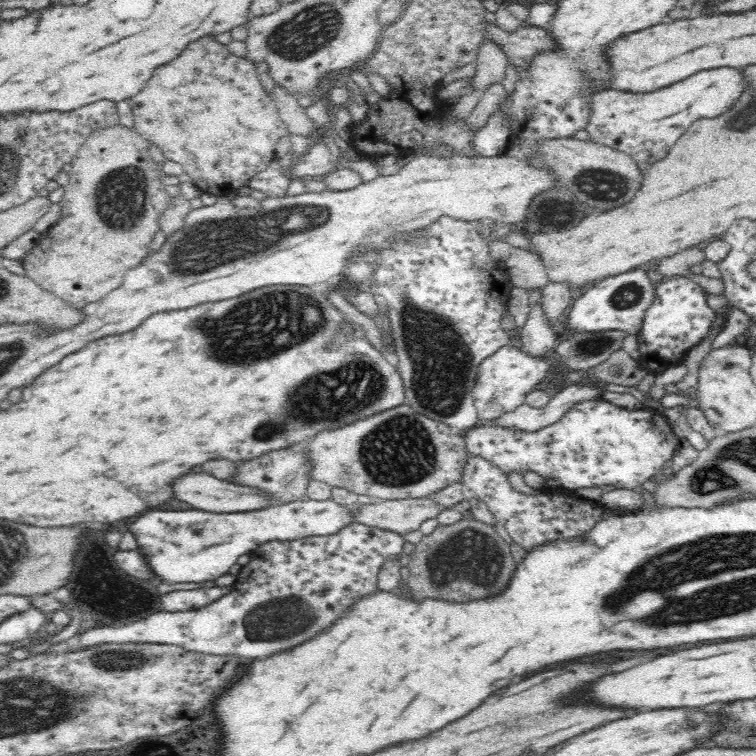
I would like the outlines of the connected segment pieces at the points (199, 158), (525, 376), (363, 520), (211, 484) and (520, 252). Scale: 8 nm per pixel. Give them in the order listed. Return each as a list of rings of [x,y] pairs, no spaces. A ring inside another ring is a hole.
[[[208,37],[204,38],[204,40],[198,40],[198,42],[192,42],[192,46],[188,46],[188,50],[184,50],[184,54],[178,56],[168,66],[160,66],[160,70],[156,70],[156,74],[146,82],[146,86],[141,88],[136,96],[127,99],[130,105],[132,105],[132,112],[134,113],[134,130],[149,143],[160,147],[161,153],[168,159],[181,164],[183,172],[190,176],[190,182],[194,183],[201,190],[203,197],[207,200],[224,197],[226,194],[232,194],[232,192],[234,193],[236,190],[240,190],[240,188],[248,185],[251,178],[254,178],[256,174],[260,174],[260,172],[268,168],[275,154],[276,143],[280,140],[281,136],[287,134],[287,127],[278,114],[277,106],[266,95],[266,91],[264,91],[260,80],[258,80],[258,72],[256,71],[256,66],[250,61],[244,57],[238,58],[238,56],[230,54],[227,46],[218,44],[216,38]]]
[[[516,343],[501,346],[494,354],[485,358],[479,364],[477,370],[476,384],[472,390],[474,395],[474,404],[478,409],[478,415],[483,423],[491,423],[495,418],[498,418],[501,414],[516,410],[518,406],[525,402],[525,397],[528,393],[534,390],[534,386],[547,377],[550,367],[547,358],[532,358],[522,354]]]
[[[431,498],[373,501],[367,505],[352,507],[353,522],[372,528],[388,530],[401,535],[420,530],[420,524],[437,518],[445,509]]]
[[[184,474],[172,482],[172,492],[174,498],[180,502],[190,504],[196,510],[212,512],[212,514],[230,514],[230,512],[250,512],[263,509],[270,506],[271,500],[267,500],[263,492],[257,492],[256,489],[240,488],[234,484],[226,484],[218,478],[212,478],[208,474]]]
[[[514,247],[509,258],[504,267],[513,288],[530,293],[550,284],[542,261],[533,251]]]

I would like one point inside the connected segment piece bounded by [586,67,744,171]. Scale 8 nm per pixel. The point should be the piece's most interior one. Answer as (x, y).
(646, 125)

